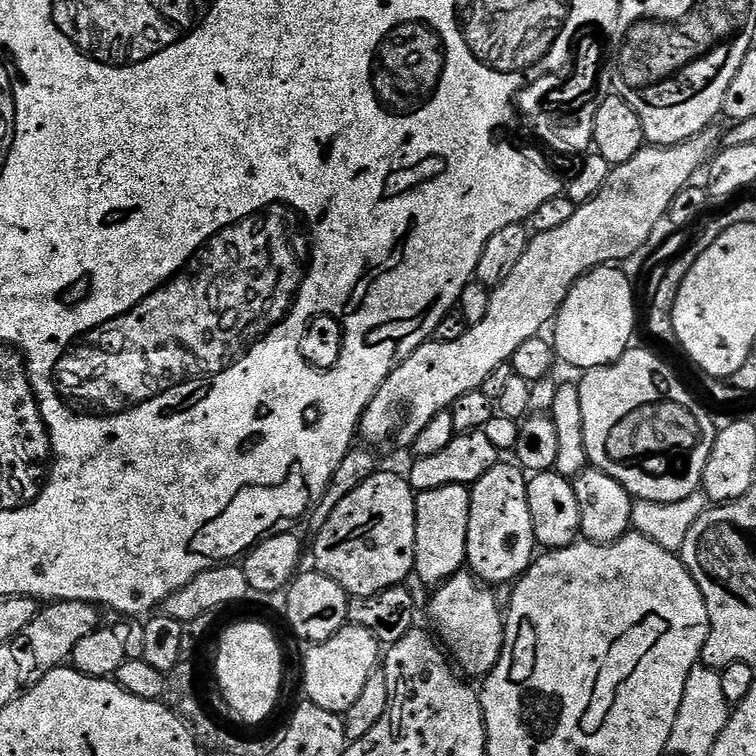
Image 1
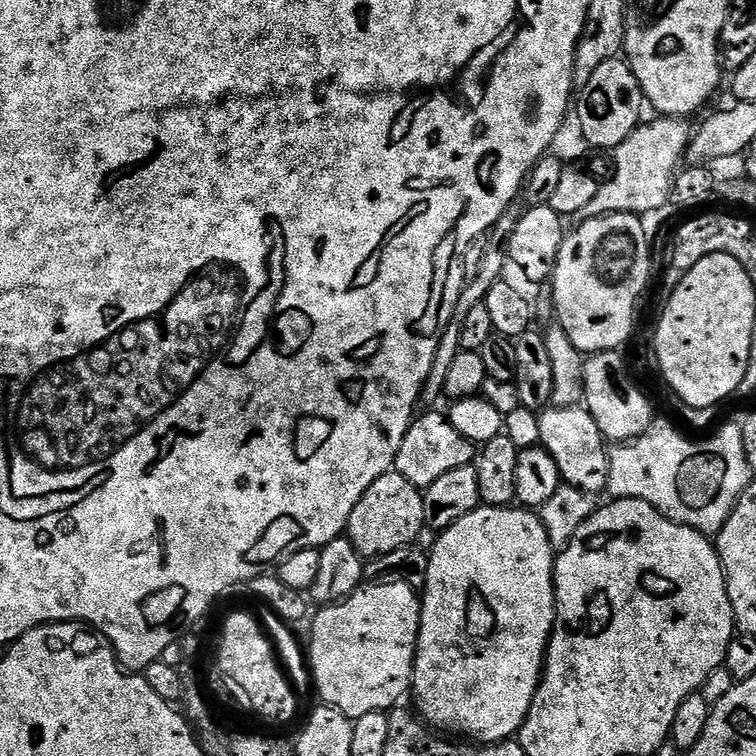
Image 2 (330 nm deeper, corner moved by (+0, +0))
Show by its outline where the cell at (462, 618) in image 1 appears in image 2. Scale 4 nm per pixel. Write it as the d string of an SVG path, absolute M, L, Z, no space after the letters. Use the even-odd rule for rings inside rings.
M481 506L470 514L466 514L466 518L458 518L458 522L454 522L437 535L434 550L428 557L426 586L422 589L420 606L420 633L416 643L416 661L412 671L412 687L410 689L411 699L416 699L417 709L415 708L415 711L433 729L445 728L448 732L457 732L460 735L457 737L467 738L469 741L479 742L481 745L502 744L506 740L513 739L519 733L520 727L524 725L524 719L528 717L528 711L534 702L534 694L540 685L540 675L544 673L544 656L548 653L548 639L552 637L552 627L555 621L554 549L546 534L546 526L540 521L539 515L523 506L507 508Z

